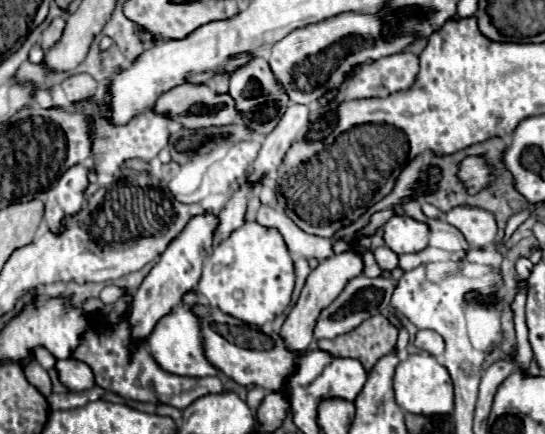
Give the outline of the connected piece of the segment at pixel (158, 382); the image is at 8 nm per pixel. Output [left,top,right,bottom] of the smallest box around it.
[72,312,224,410]

